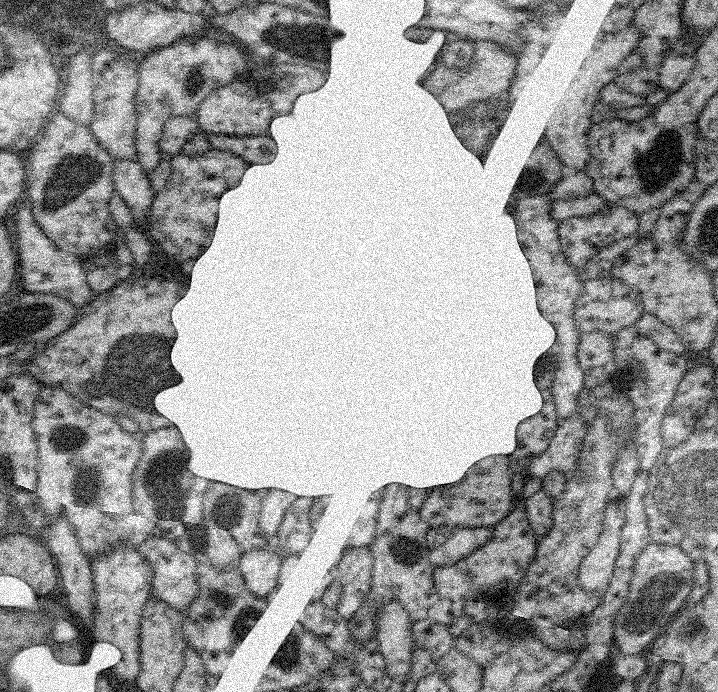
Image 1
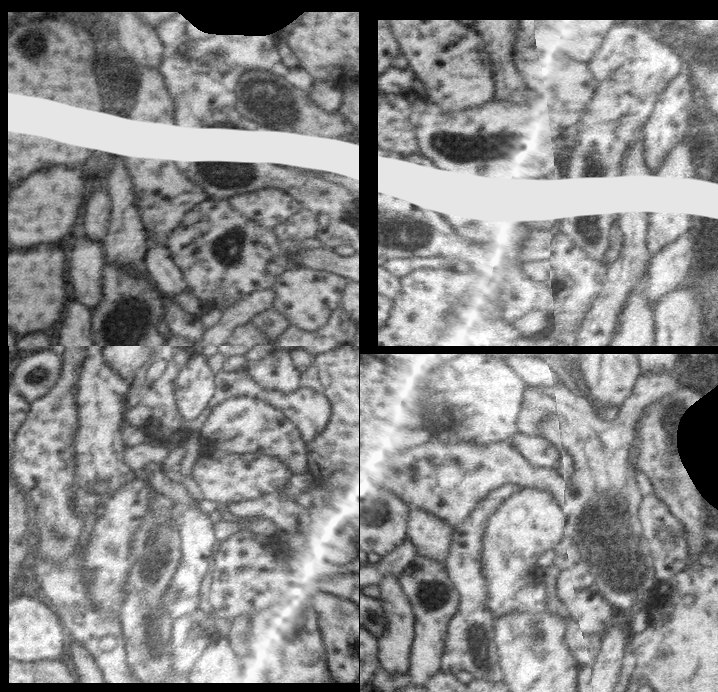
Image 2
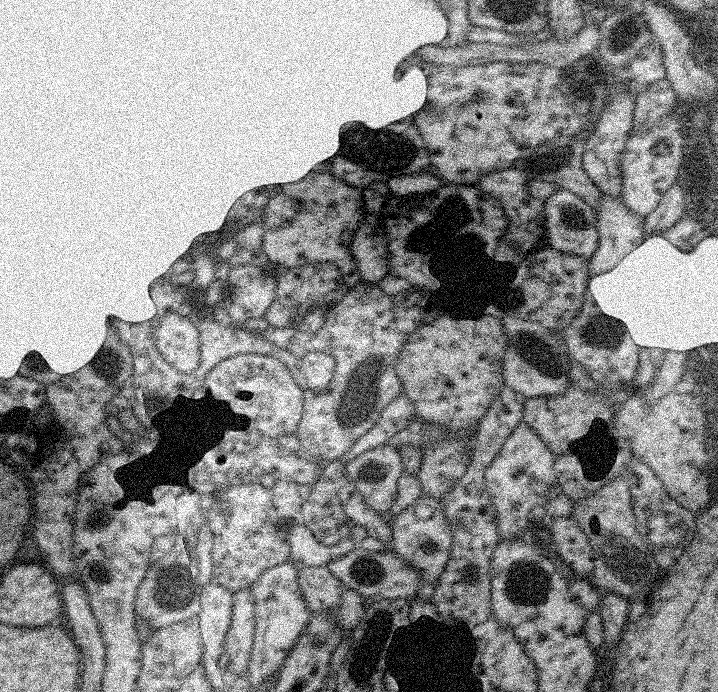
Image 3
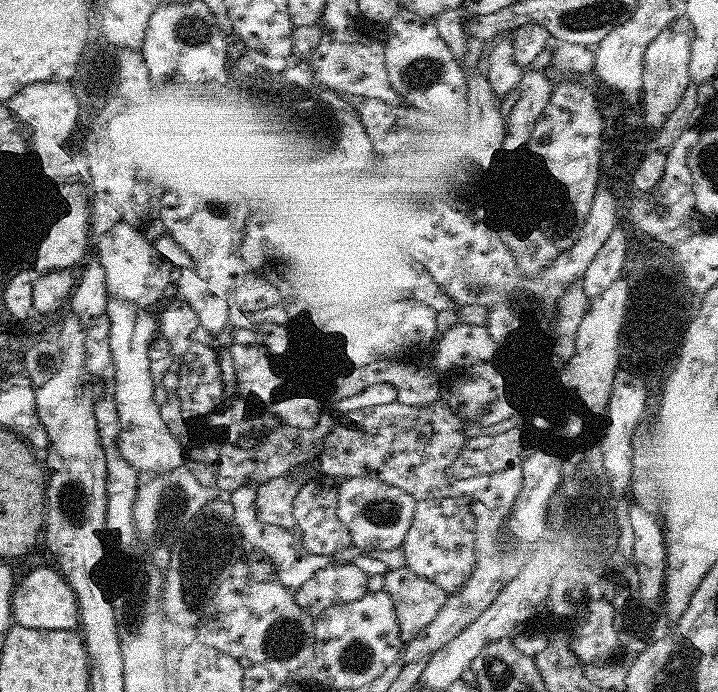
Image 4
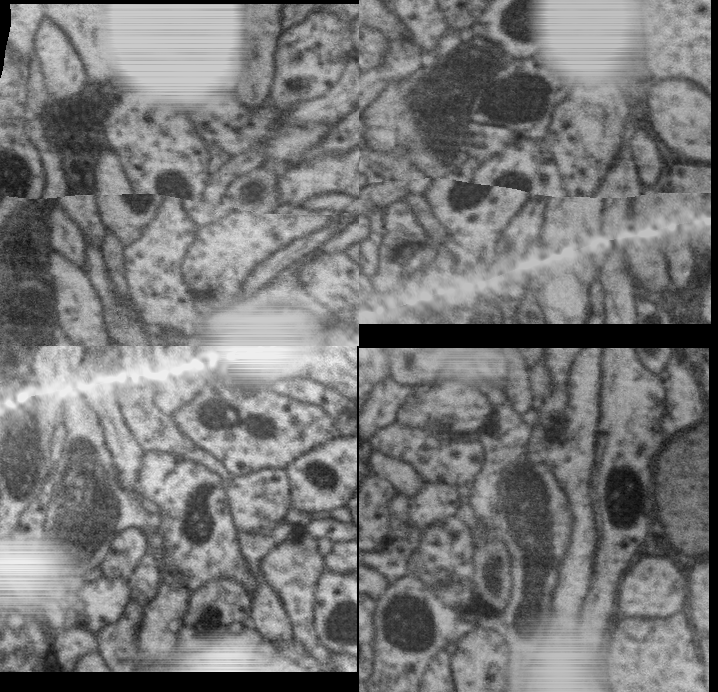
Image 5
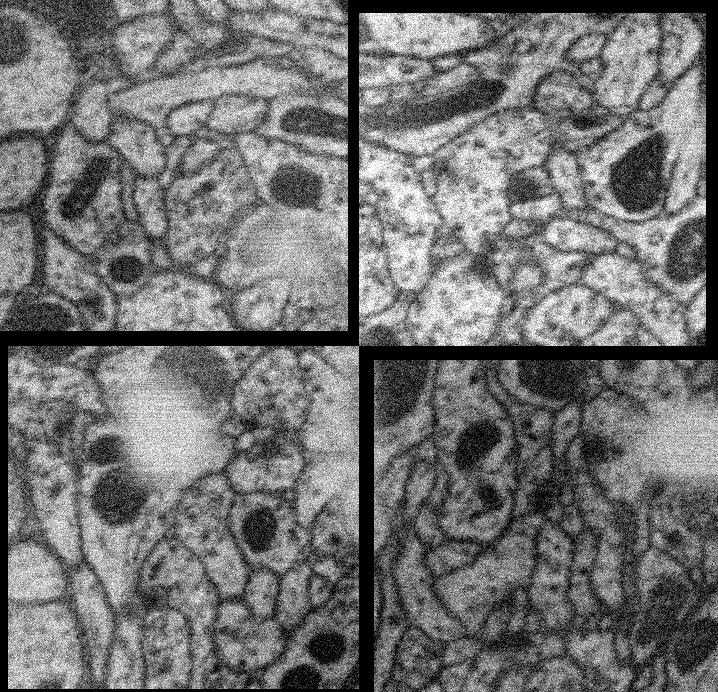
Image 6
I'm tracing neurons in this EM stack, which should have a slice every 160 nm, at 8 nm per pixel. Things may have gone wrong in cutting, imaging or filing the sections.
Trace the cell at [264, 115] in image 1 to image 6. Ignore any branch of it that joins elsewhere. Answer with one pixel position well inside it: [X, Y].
[230, 114]

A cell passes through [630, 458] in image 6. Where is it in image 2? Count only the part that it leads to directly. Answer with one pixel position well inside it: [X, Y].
[540, 451]

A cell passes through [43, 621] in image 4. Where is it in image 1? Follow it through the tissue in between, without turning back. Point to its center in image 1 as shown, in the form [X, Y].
[20, 568]

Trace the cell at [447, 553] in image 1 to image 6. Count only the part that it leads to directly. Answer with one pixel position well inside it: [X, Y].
[441, 560]

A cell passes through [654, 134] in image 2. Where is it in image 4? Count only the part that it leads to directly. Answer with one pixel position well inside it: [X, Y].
[467, 259]

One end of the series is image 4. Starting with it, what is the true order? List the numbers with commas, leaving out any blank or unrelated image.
4, 5, 2, 3, 6, 1

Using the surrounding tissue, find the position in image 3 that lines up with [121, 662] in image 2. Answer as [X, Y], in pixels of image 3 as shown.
[121, 637]

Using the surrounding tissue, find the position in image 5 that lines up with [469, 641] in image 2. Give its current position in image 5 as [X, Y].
[223, 584]

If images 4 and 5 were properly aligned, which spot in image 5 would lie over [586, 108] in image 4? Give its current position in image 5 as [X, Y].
[144, 122]

